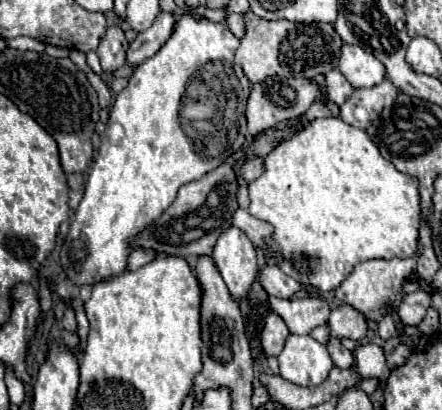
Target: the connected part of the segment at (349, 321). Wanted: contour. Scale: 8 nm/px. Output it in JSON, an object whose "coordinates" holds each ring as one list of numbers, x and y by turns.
{"coordinates":[[341,304,341,306,333,308,329,326,331,326,331,336,339,338,339,340,341,338,361,340,367,334,367,320,363,318,363,314,359,314,349,304]]}

